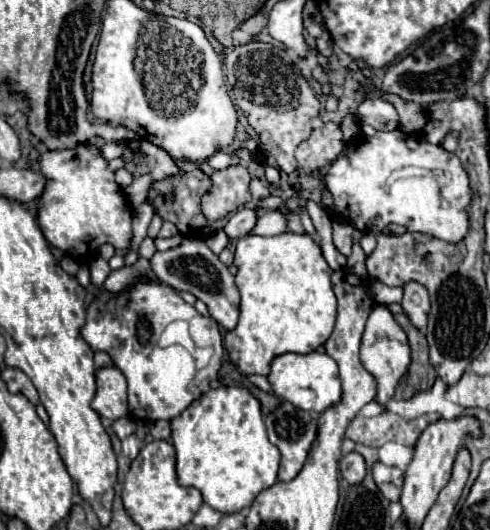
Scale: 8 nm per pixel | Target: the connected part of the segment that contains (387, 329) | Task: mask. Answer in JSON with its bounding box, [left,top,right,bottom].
[361,304,411,402]

